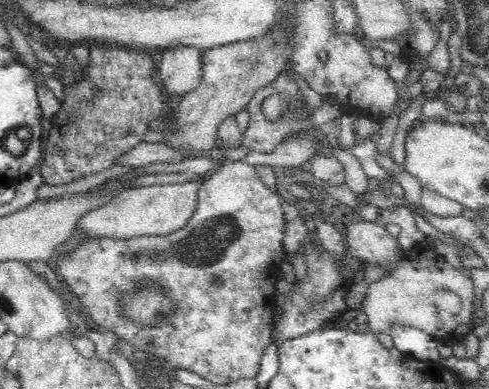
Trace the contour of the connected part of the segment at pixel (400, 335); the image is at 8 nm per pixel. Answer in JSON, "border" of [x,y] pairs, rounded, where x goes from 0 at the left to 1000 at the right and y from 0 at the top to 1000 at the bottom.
{"border":[[[804,833],[793,856],[804,866],[806,892],[826,913],[898,933],[902,915],[894,895],[896,869],[885,861],[820,833]]]}

